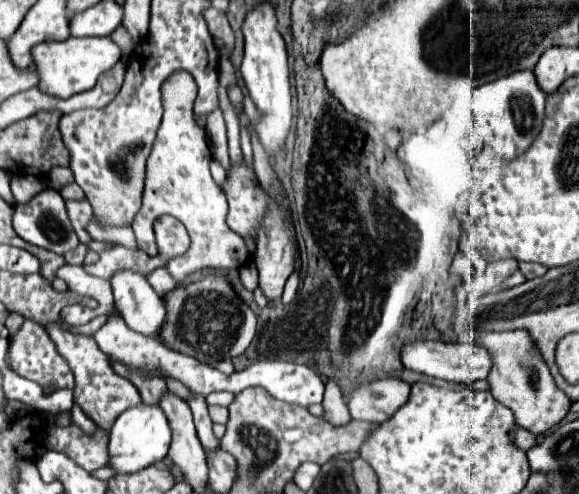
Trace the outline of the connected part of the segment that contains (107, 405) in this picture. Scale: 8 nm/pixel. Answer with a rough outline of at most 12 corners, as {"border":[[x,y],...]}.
{"border":[[46,332],[76,378],[74,400],[100,428],[142,402],[94,338]]}

